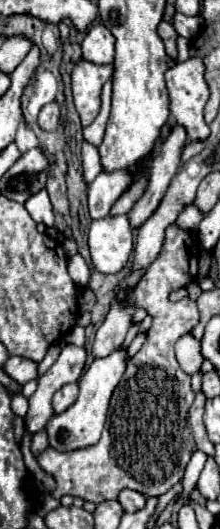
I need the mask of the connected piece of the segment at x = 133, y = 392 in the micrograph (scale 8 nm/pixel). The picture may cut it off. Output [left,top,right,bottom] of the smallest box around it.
[36,225,198,503]

